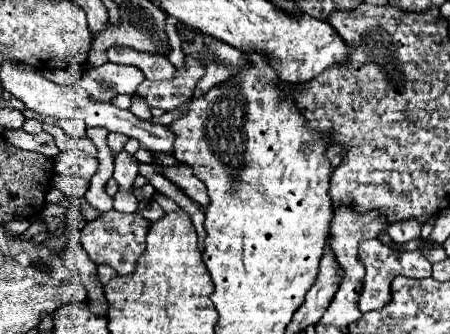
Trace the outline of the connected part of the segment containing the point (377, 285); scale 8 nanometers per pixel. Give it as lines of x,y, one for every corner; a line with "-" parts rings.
377,238
373,240
363,240
359,246
359,258
363,266
367,268
365,280
363,280
363,290
359,294
359,310
361,312
371,312
379,310
391,300
391,282
395,276
407,276
407,278
427,278
431,276
431,262
417,250
417,252
395,252
381,244

